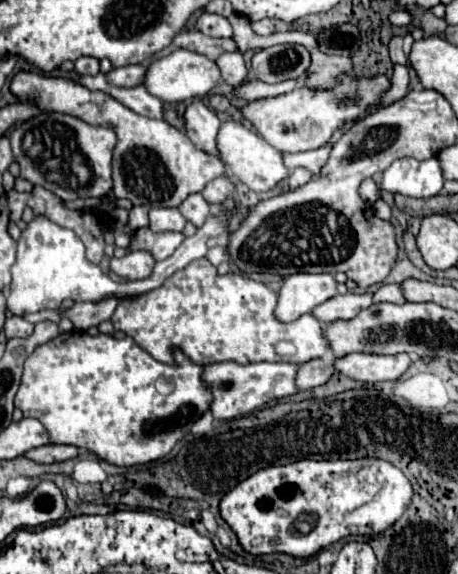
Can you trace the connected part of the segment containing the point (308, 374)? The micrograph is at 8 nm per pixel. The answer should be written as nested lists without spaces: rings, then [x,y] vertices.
[[[313,359],[299,365],[297,371],[297,389],[313,389],[323,385],[333,375],[333,365],[325,363],[323,359]]]

